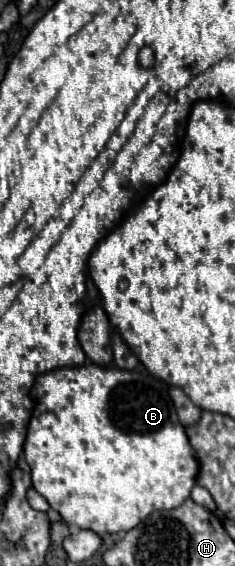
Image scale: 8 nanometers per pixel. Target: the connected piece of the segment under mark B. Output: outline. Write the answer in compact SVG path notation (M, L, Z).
M85 364L47 372L35 384L31 398L37 404L27 430L25 458L31 466L35 490L67 524L97 534L127 532L151 512L171 510L189 498L199 462L169 398L169 386L163 380L143 370Z

